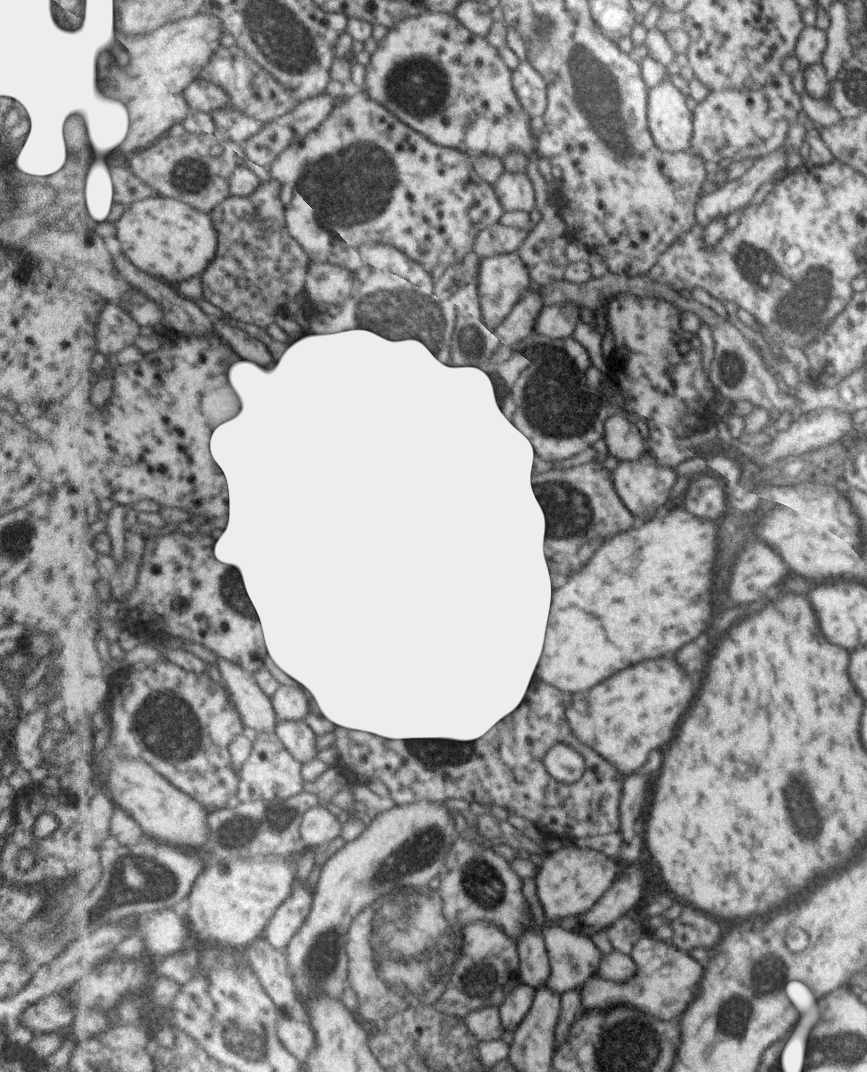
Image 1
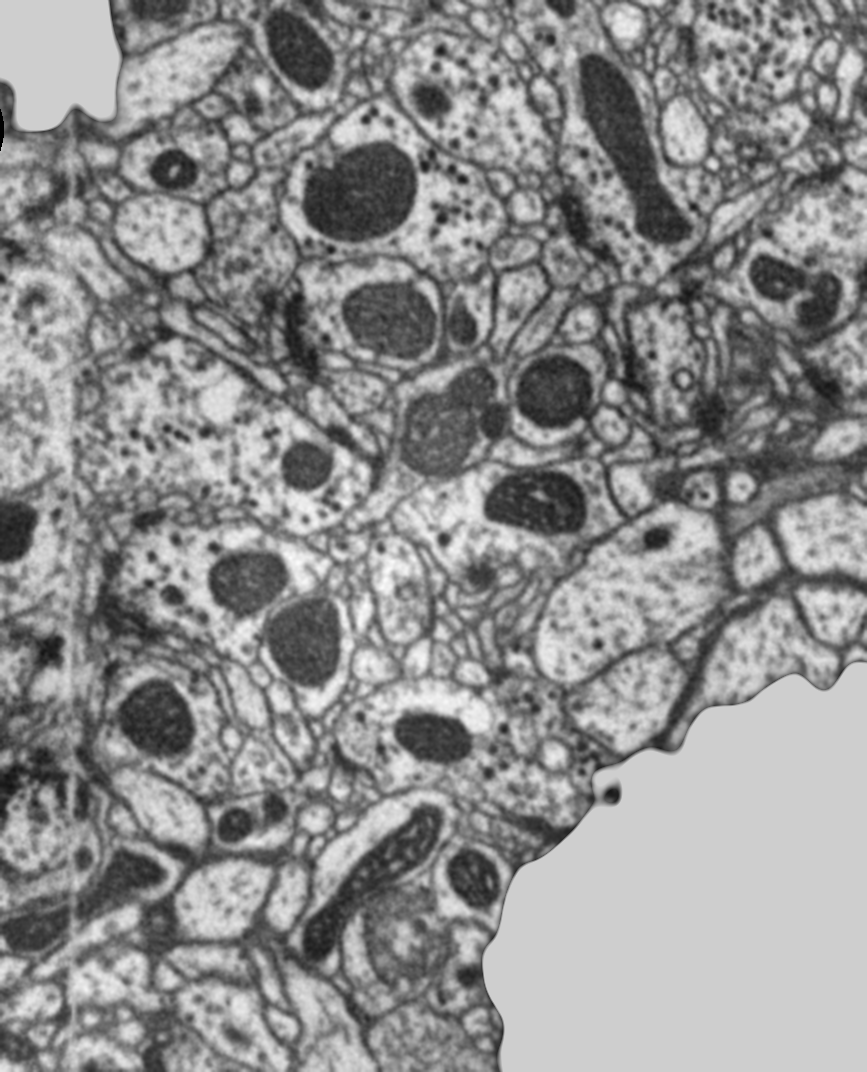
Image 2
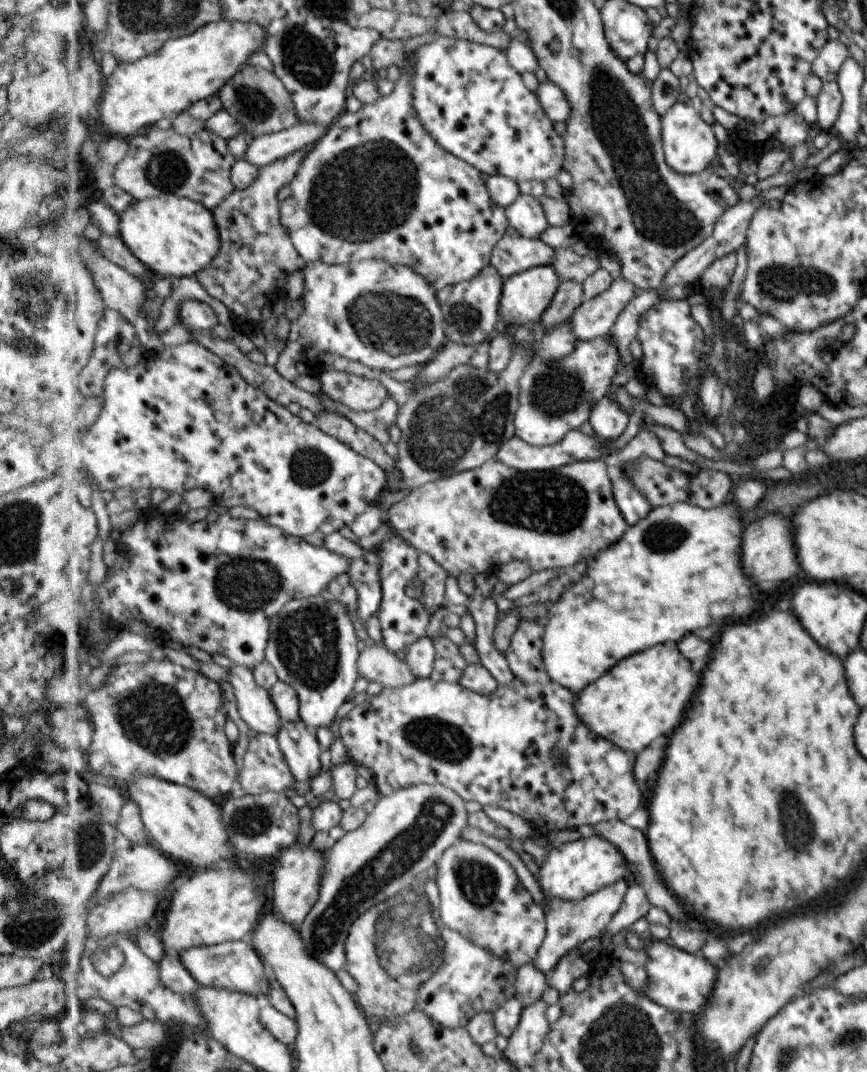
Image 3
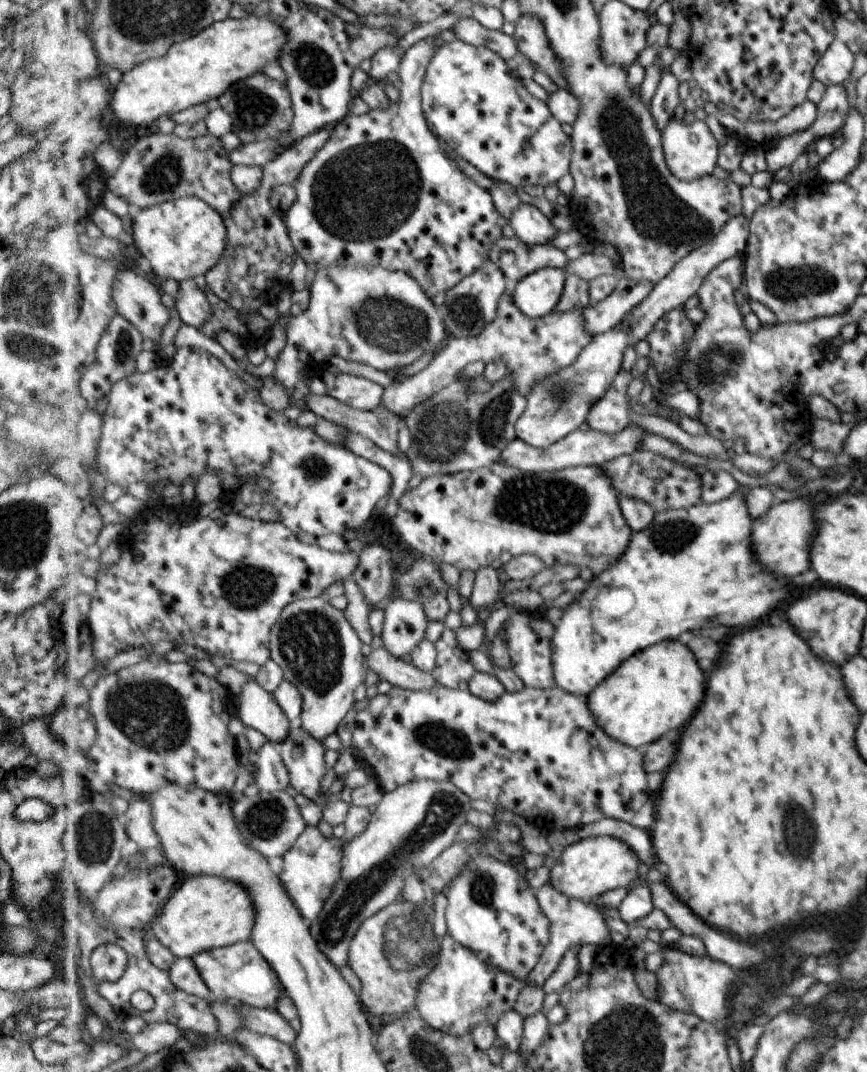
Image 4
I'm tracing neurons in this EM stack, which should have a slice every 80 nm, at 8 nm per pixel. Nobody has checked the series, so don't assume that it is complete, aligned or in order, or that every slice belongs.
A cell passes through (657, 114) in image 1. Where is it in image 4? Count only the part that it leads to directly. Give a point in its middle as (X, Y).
(692, 152)

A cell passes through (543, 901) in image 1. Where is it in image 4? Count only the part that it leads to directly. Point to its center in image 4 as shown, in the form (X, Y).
(592, 866)

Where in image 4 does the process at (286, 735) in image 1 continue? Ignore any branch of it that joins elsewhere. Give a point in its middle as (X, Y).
(306, 757)

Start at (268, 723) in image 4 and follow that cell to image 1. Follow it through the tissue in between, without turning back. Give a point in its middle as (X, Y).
(256, 710)

